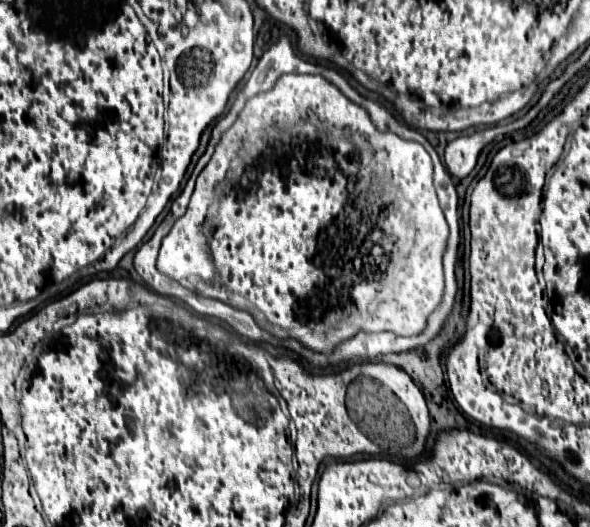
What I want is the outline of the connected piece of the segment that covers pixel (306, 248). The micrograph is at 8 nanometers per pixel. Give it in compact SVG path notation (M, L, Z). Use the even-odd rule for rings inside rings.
M285 74L279 78L275 88L267 94L259 94L247 102L243 112L239 114L237 122L223 134L211 162L207 168L199 174L195 189L191 196L187 214L183 214L171 231L159 250L157 268L177 280L179 284L187 284L189 290L199 292L209 298L223 300L231 306L249 312L257 324L269 331L277 338L295 338L307 348L315 352L329 354L339 342L355 336L359 330L365 332L381 332L389 330L399 336L411 336L425 328L427 314L439 304L443 294L443 252L449 236L449 226L443 216L443 210L439 205L433 184L433 164L425 148L417 142L401 140L399 136L391 132L381 132L369 120L369 114L359 108L357 104L351 104L335 86L331 86L321 76L301 76L301 74ZM225 182L225 190L219 196L217 214L207 218L207 210L213 204L215 186ZM363 234L377 234L373 236L373 244L359 248L359 236ZM201 246L207 246L205 252L209 252L209 258L201 258Z

